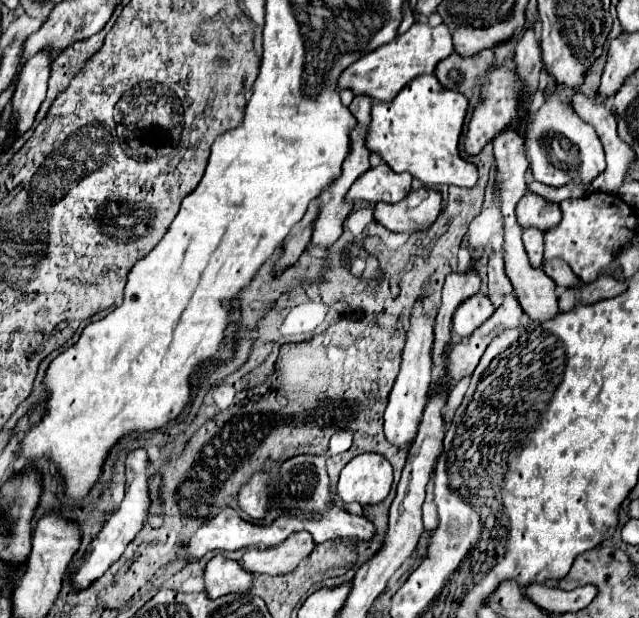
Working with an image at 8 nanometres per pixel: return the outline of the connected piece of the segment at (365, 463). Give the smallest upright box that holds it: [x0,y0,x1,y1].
[337,453,393,505]

